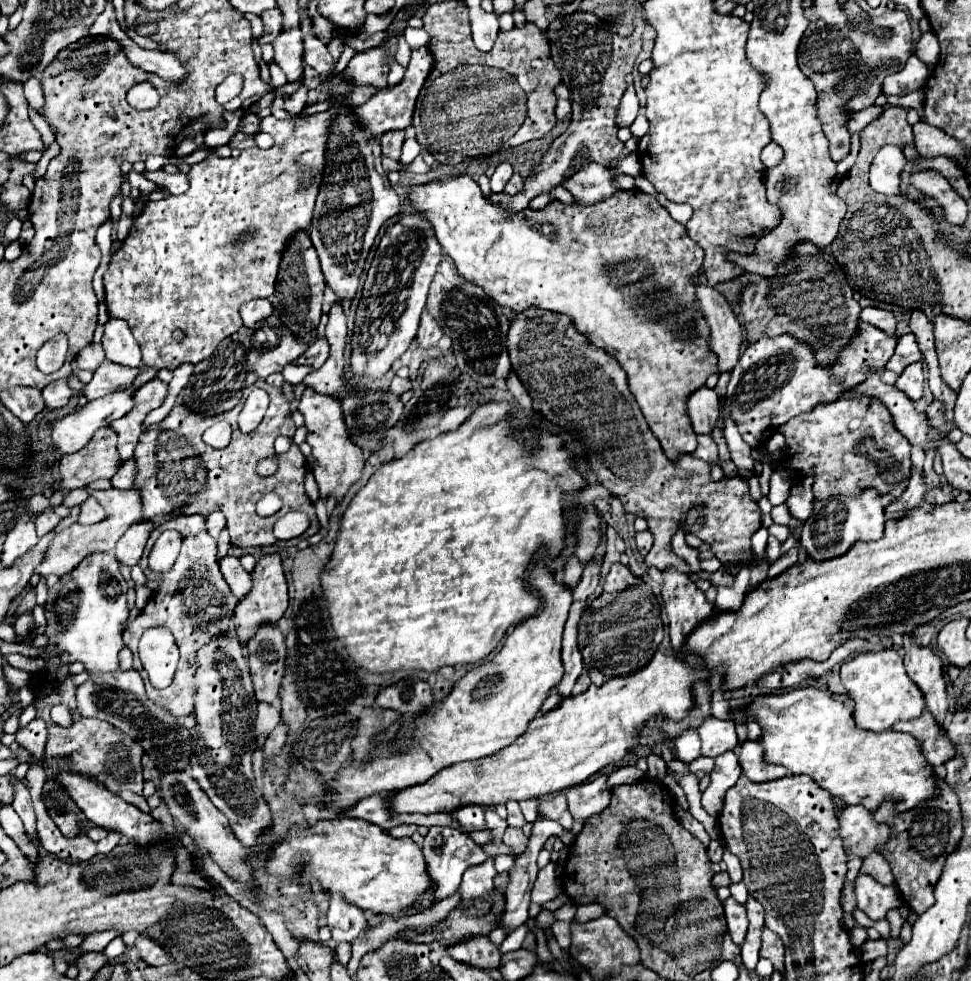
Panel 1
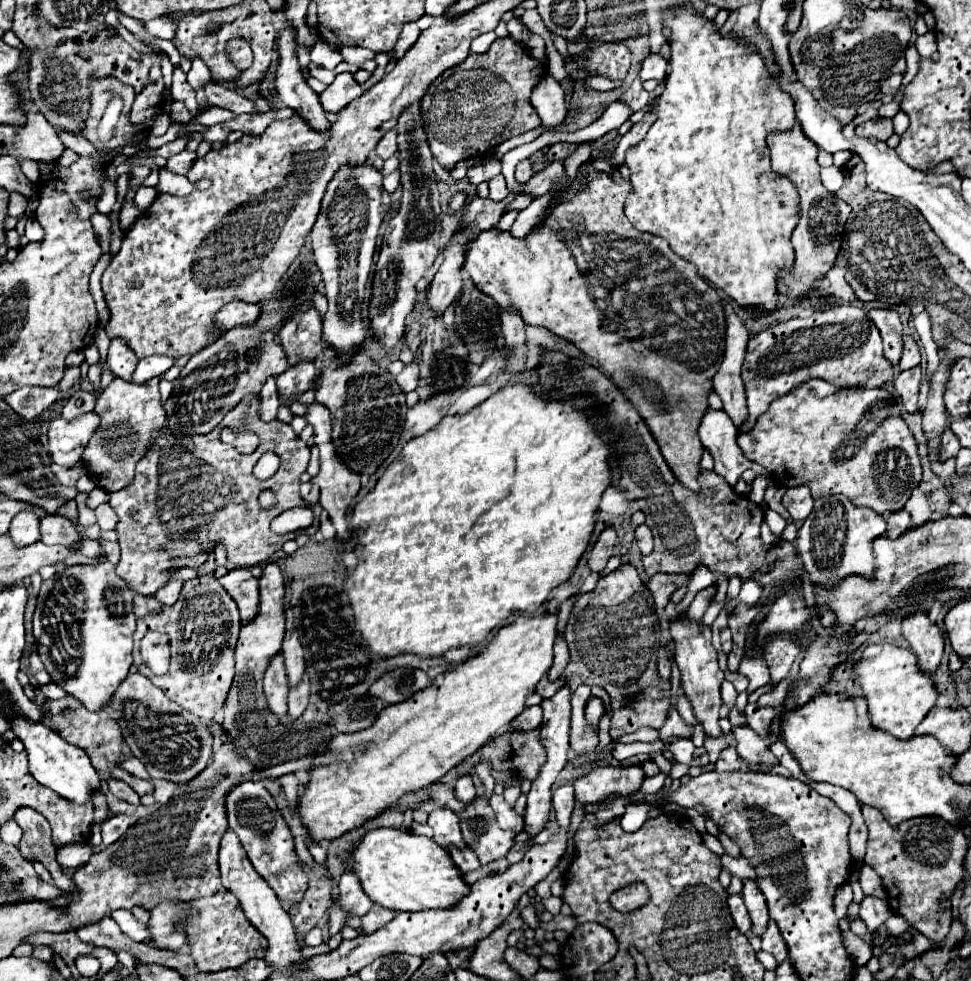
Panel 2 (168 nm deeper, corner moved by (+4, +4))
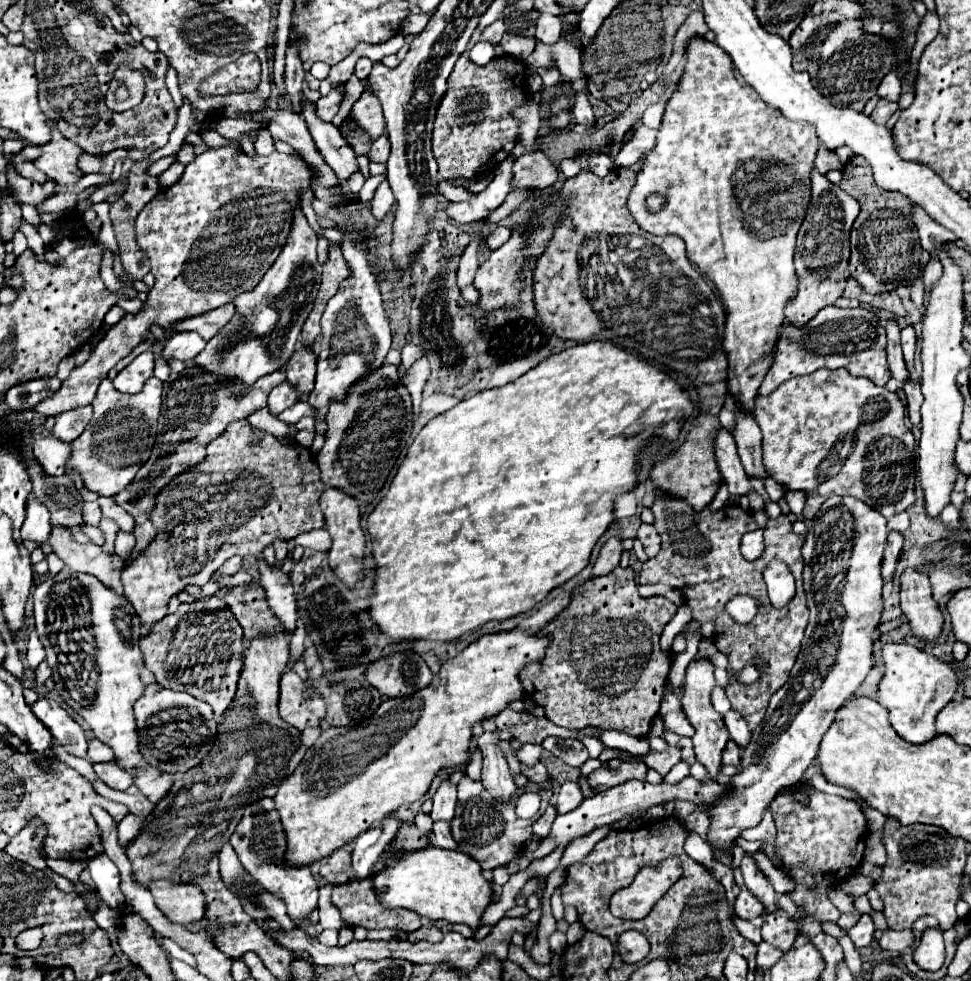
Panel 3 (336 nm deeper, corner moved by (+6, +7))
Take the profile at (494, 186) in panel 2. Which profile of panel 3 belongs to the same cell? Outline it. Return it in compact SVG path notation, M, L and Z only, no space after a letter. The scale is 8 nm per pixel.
M506 158L494 172L494 180L480 192L476 198L470 200L468 208L458 208L458 202L452 202L446 208L446 214L456 224L472 224L484 220L492 210L496 210L510 192L510 178L512 178L512 158Z

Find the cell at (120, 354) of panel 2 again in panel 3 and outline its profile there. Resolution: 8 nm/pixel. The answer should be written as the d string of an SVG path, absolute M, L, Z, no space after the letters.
M152 352L140 354L132 364L128 364L114 378L114 388L118 392L126 392L126 394L140 392L140 388L144 388L146 380L152 376L152 368L154 368L154 356L152 356Z

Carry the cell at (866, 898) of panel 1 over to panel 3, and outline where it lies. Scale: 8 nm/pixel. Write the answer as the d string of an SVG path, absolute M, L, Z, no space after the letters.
M864 914L860 918L860 922L854 928L848 930L848 936L850 936L850 940L854 942L856 948L868 946L872 942L872 938L874 938L874 922L872 922L872 918L868 914Z

